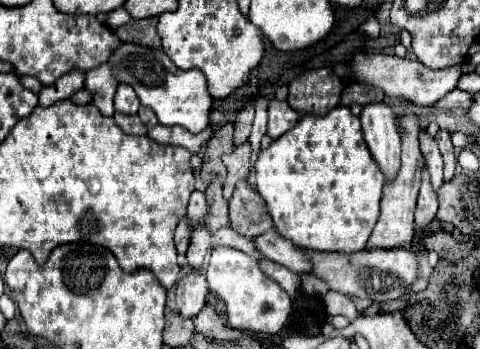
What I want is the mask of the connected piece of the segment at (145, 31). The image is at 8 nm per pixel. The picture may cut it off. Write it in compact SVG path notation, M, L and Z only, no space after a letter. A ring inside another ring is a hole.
M147 18L147 20L129 20L127 24L119 26L115 30L121 42L137 42L145 44L149 48L161 48L161 40L157 36L157 18Z

